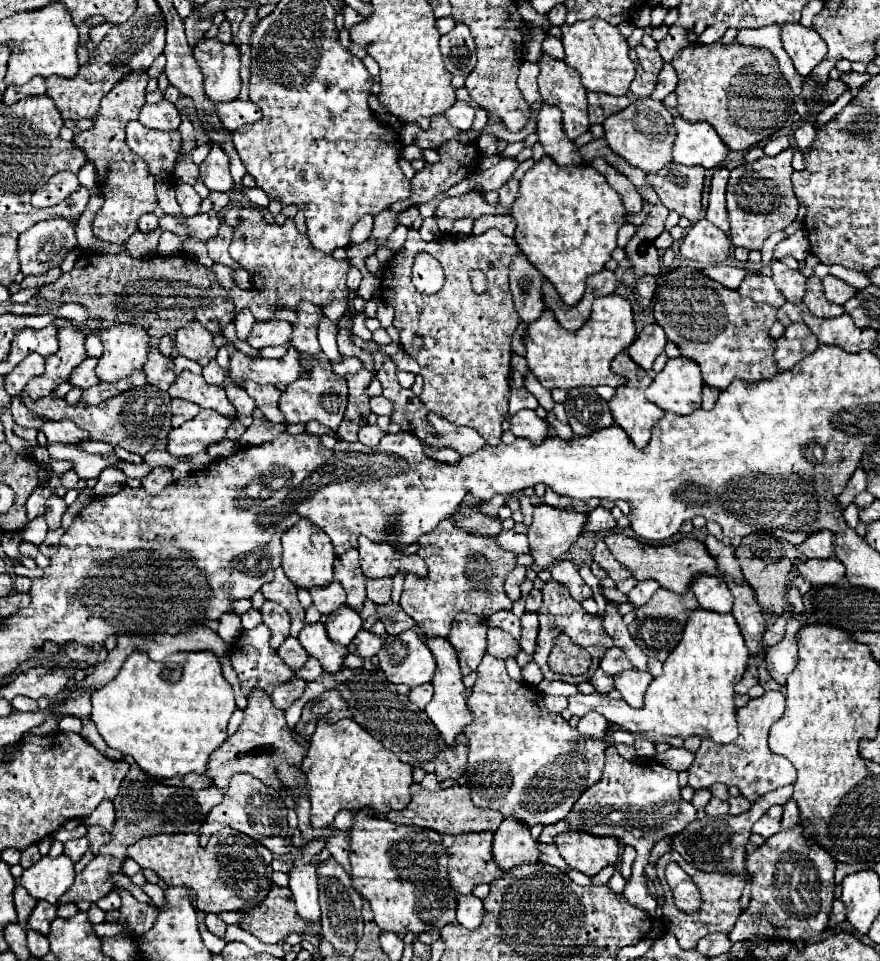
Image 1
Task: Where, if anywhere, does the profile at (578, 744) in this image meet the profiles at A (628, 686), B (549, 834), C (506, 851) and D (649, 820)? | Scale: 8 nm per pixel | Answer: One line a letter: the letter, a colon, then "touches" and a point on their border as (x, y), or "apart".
A: apart
B: touches (555, 822)
C: touches (519, 821)
D: touches (591, 785)

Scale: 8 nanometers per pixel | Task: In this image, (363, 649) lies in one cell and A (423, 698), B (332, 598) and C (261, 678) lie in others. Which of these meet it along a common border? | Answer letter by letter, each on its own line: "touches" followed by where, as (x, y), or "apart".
A: apart
B: apart
C: apart

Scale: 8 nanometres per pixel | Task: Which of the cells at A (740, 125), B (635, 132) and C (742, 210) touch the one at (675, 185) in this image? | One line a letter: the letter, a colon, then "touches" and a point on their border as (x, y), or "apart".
A: apart
B: touches (660, 168)
C: apart

